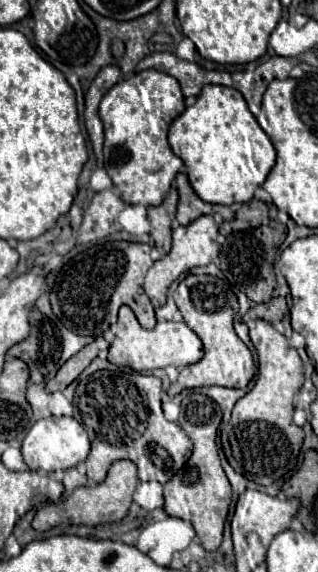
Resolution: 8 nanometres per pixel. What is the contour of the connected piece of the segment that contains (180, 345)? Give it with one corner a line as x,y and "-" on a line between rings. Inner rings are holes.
172,296
167,297
167,302
164,306
155,309
155,316
157,321
162,323
156,323
154,329
144,329
140,327
140,323
136,321
136,315
132,313
130,307
120,307
120,313
118,313
117,323
111,325
115,331
115,338
110,343
110,363
114,365
124,365
124,367
130,367
132,371
136,373
142,373
142,371
154,371
154,369
162,369
162,367
168,367
168,365
174,365
174,367
186,367
186,365
192,365
192,363
198,363
204,355
204,349
202,349
202,341
200,337
184,323
182,314
178,310

